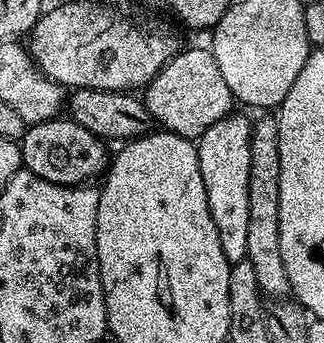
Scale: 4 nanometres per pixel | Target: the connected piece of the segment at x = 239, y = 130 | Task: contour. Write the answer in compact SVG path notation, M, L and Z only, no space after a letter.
M230 112L219 124L211 124L196 143L199 156L199 172L203 172L203 188L207 190L207 204L211 208L211 220L219 232L219 244L223 244L223 256L230 264L246 261L247 252L247 188L251 180L251 132L250 119L238 112Z

